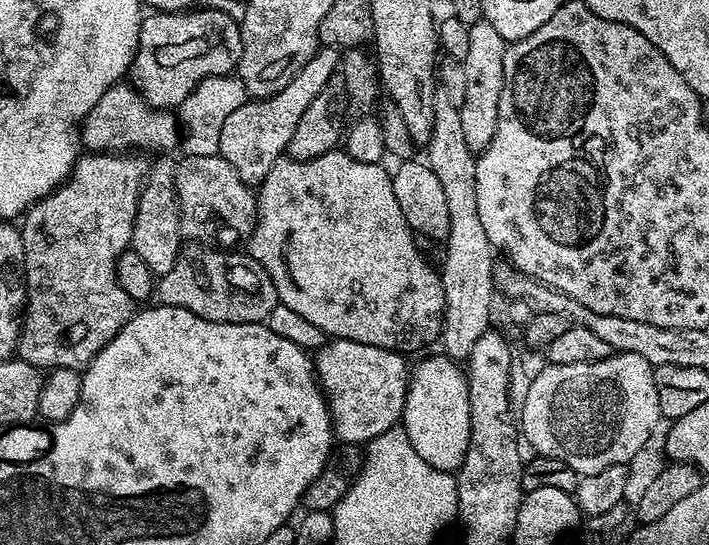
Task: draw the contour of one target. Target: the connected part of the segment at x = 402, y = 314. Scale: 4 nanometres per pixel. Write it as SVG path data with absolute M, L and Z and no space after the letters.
M343 150L326 152L312 160L291 158L277 160L275 166L270 170L270 174L266 174L266 178L261 180L258 185L254 223L247 240L247 255L254 257L262 266L262 270L266 270L266 274L270 274L270 282L274 282L277 301L290 306L290 310L295 310L297 314L302 314L302 318L306 318L306 322L318 326L318 330L322 330L325 337L362 342L401 354L416 352L419 348L426 347L427 344L435 345L437 343L439 334L444 328L444 281L441 273L437 269L435 272L424 261L424 256L420 253L419 246L416 245L417 237L411 226L407 224L406 218L403 217L398 200L394 196L394 186L389 169L384 169L384 166L370 162L358 162L354 158L350 158L348 153Z

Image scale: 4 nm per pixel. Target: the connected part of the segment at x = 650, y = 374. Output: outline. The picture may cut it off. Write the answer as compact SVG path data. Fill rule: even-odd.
M616 352L605 360L574 366L548 364L528 384L524 405L518 408L518 427L533 453L558 458L581 476L606 470L611 464L628 464L644 448L662 417L653 365L638 354Z

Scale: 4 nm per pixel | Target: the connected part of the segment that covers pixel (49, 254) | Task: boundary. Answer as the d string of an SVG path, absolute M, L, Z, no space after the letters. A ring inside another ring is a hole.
M103 152L81 155L68 179L23 217L28 299L20 325L19 359L41 370L80 370L130 322L134 301L118 282L116 260L132 242L136 199L150 167L143 158Z

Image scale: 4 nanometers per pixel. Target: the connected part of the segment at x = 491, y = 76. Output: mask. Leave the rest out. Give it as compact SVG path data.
M482 19L468 29L470 43L466 49L463 66L466 70L466 98L462 98L460 117L466 146L482 154L494 142L494 130L498 130L498 98L502 98L504 81L504 49L506 41L488 20Z

